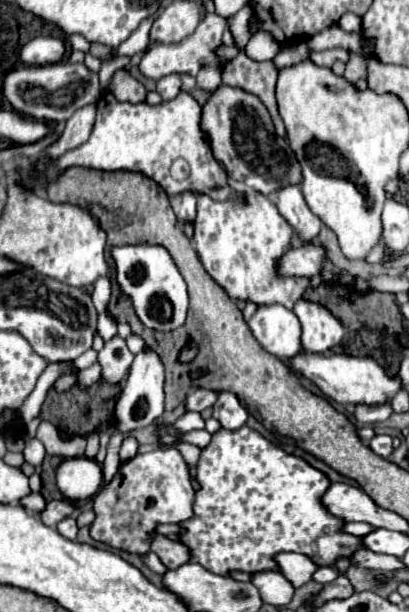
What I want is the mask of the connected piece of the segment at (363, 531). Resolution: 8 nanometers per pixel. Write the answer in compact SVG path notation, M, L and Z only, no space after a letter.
M350 522L344 526L344 532L350 532L350 534L356 534L356 536L366 536L370 532L374 532L376 528L372 524L366 524L366 522Z

